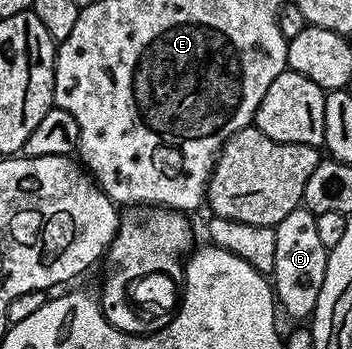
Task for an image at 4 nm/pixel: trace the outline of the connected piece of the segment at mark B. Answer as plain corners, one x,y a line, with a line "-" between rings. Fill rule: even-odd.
300,207
289,211
289,215
285,215
285,219
281,219
281,223
277,223
273,228
277,244
270,276
273,278
273,293
277,298
278,308
282,312
284,309
291,317
310,318
317,307
317,295
321,295
321,283
325,283
329,252
319,238
317,216

